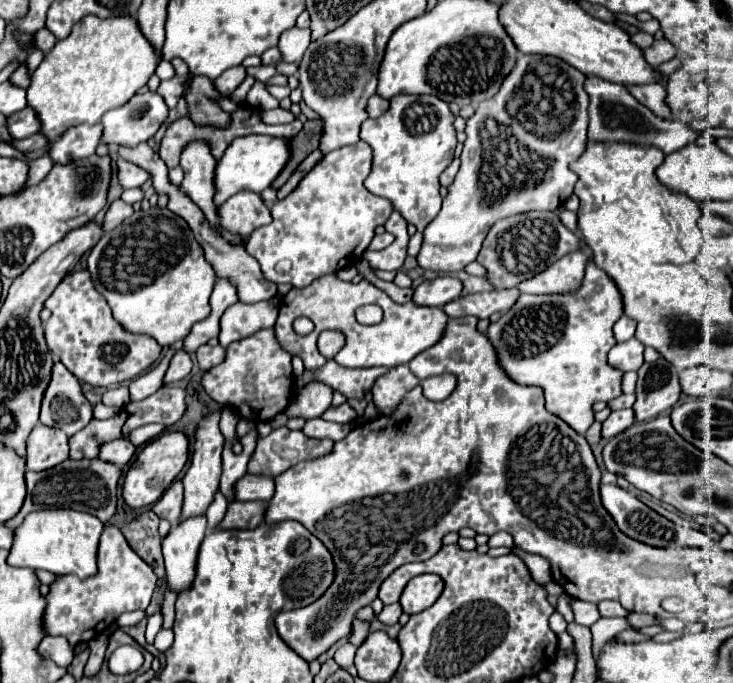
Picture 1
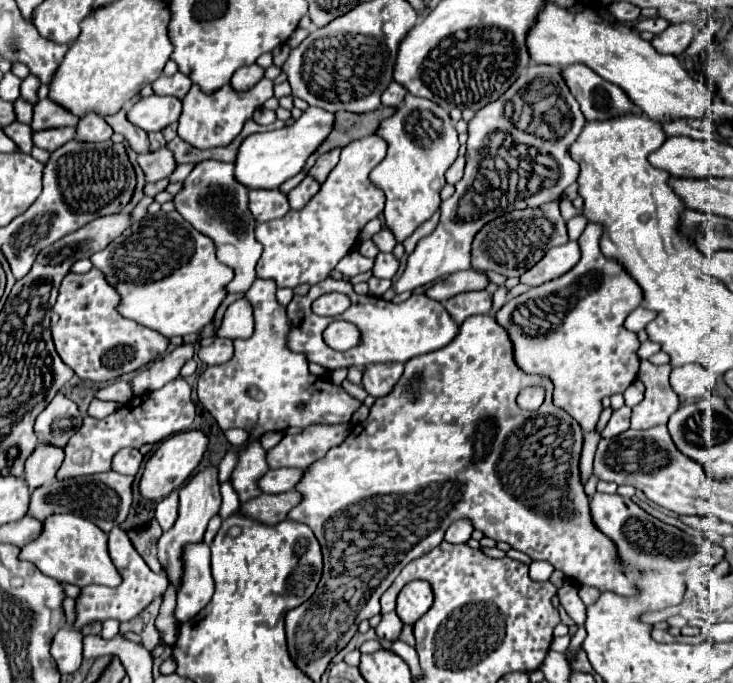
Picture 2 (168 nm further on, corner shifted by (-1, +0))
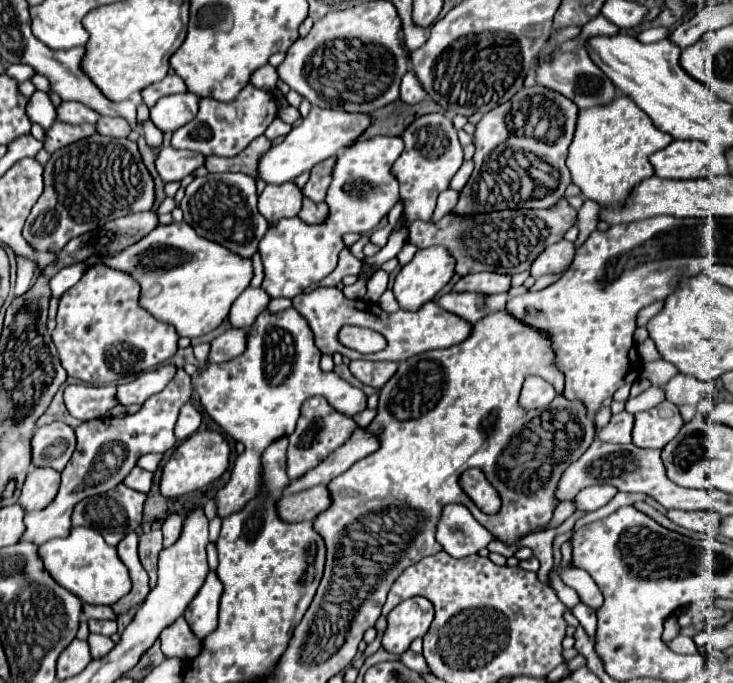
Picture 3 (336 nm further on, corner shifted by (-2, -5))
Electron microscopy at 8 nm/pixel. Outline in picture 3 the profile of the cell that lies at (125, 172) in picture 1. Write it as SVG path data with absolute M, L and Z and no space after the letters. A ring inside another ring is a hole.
M163 147L155 165L161 179L169 183L169 181L181 181L183 177L191 175L197 167L205 165L205 157L191 151L177 151L173 147Z

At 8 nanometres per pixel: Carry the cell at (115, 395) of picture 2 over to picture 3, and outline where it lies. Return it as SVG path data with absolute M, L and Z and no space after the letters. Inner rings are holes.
M67 385L63 391L63 403L67 411L81 421L105 417L117 405L115 385Z

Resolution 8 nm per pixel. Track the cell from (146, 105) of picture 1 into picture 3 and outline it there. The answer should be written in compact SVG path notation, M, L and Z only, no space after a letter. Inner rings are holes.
M185 91L179 95L167 95L151 107L151 121L163 131L177 131L181 125L189 123L199 111L199 99L193 93Z

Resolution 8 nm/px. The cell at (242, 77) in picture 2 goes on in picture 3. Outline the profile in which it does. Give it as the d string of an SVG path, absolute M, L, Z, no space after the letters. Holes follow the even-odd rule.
M263 65L261 69L257 69L253 75L251 75L251 83L259 89L265 89L265 91L275 91L275 83L277 83L279 75L277 75L277 69L273 65Z

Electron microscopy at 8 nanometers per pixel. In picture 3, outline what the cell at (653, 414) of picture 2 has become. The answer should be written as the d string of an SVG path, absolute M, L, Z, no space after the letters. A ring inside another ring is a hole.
M663 401L651 411L635 415L633 445L641 449L663 449L683 427L677 405Z

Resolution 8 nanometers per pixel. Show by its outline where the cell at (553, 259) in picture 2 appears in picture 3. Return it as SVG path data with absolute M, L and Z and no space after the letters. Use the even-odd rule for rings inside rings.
M561 239L555 245L549 245L531 265L531 275L537 279L545 273L561 273L567 271L575 257L575 247L571 241Z

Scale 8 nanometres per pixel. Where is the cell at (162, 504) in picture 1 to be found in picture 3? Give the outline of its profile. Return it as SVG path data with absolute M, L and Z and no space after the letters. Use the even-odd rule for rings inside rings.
M169 515L167 517L167 521L163 523L163 545L165 547L171 547L173 541L179 539L181 527L183 527L183 517L179 517L179 515Z

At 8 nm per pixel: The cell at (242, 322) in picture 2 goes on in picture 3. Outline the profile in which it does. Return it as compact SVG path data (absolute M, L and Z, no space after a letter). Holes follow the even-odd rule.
M247 287L233 303L231 307L231 313L229 313L229 321L233 327L239 327L239 329L249 329L257 315L263 313L269 305L271 297L261 289L253 289L253 287Z

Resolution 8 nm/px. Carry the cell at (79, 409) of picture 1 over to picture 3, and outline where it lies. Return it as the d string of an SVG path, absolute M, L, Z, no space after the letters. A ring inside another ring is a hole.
M49 423L33 433L31 463L61 471L75 451L75 431L65 423Z

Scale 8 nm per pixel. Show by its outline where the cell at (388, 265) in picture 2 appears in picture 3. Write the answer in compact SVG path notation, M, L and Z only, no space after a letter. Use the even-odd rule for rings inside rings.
M379 269L369 281L367 281L367 293L365 293L365 301L367 303L377 303L379 301L379 297L383 295L383 291L387 289L387 279L389 279L389 275L383 271L383 269Z

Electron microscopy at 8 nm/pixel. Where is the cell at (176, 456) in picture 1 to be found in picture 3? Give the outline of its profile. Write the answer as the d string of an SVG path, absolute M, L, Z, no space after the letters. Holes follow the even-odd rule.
M209 429L193 433L189 439L179 443L177 451L165 463L163 475L161 475L161 493L165 497L177 497L213 483L227 471L229 455L231 455L231 447L225 435L217 431L209 431Z

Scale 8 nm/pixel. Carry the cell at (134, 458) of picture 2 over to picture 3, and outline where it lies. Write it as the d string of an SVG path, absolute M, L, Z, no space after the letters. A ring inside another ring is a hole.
M135 467L135 469L127 475L127 479L125 479L123 483L125 483L127 487L139 491L139 493L149 493L149 489L151 489L151 485L153 485L153 473L149 473L149 471L141 469L141 467Z

